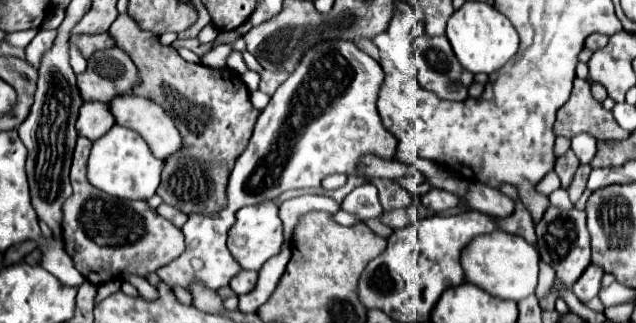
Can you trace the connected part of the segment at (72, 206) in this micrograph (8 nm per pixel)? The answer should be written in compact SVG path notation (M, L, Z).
M87 137L77 139L71 167L73 195L63 205L65 251L71 255L77 271L87 281L101 285L125 271L145 277L147 273L157 271L171 259L179 257L185 251L183 231L161 217L157 211L153 211L147 201L115 199L113 195L91 187L85 171L91 147L93 141L89 141Z

